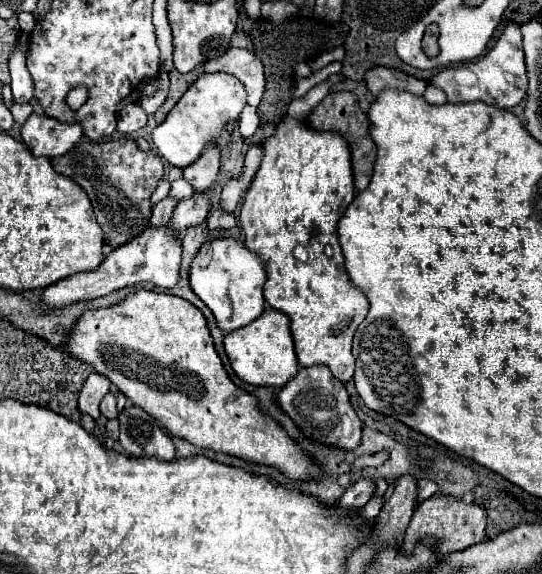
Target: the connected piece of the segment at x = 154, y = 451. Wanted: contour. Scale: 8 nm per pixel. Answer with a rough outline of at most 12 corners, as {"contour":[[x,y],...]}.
{"contour":[[140,407],[120,413],[120,443],[132,457],[174,459],[174,443]]}

